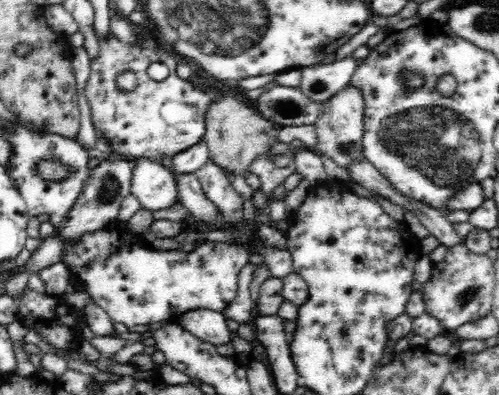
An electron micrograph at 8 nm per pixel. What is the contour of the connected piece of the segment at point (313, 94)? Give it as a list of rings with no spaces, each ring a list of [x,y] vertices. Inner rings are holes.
[[[367,45],[358,47],[350,56],[331,63],[318,63],[299,68],[299,89],[312,101],[323,103],[347,86],[356,70],[357,59],[369,54]]]

